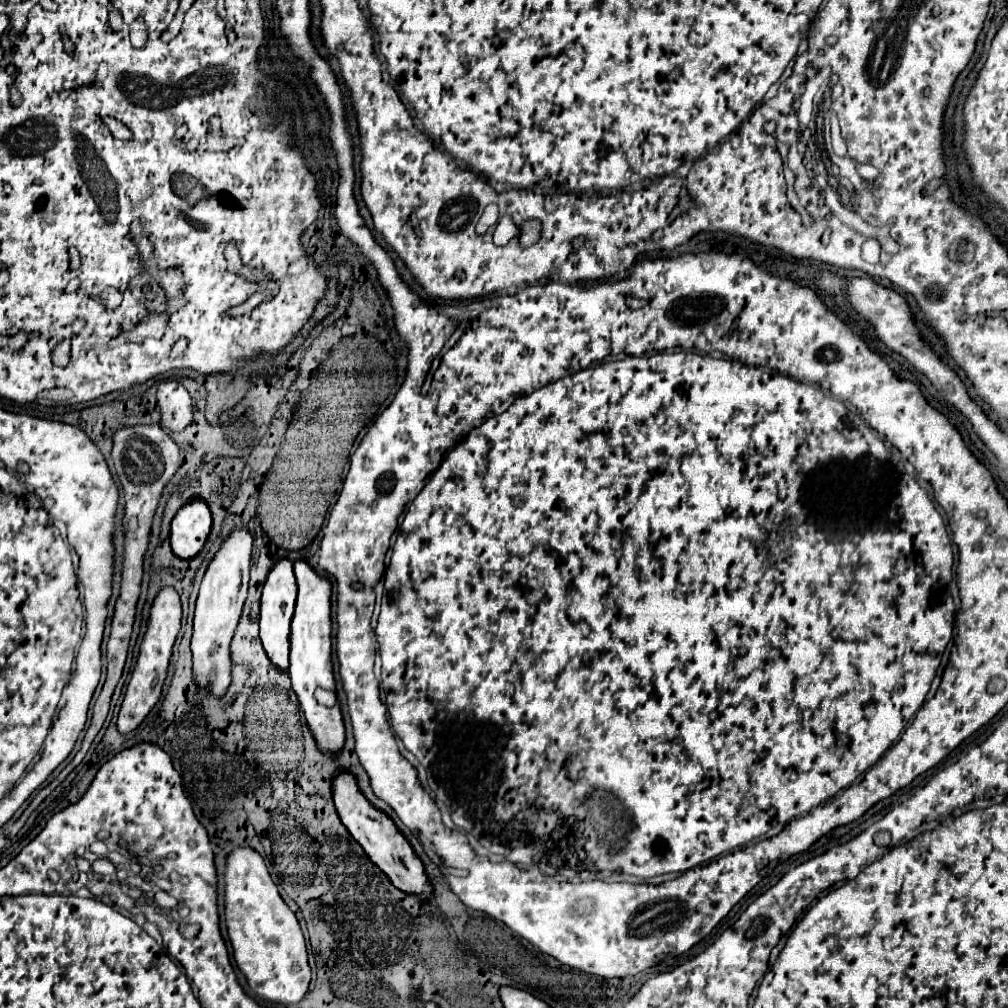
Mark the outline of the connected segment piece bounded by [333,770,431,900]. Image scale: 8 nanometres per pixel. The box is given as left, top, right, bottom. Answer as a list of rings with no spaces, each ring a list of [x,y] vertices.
[[[343,770],[343,772],[339,772],[339,776],[335,776],[335,780],[333,780],[333,800],[335,800],[341,822],[347,826],[351,836],[363,846],[363,850],[367,852],[371,862],[377,864],[391,878],[391,882],[395,886],[399,886],[399,890],[419,894],[419,898],[425,898],[425,900],[431,898],[431,884],[427,880],[427,874],[423,870],[421,860],[415,856],[415,852],[411,848],[411,844],[397,830],[393,820],[385,812],[375,808],[365,798],[365,794],[357,786],[357,778],[351,772]]]

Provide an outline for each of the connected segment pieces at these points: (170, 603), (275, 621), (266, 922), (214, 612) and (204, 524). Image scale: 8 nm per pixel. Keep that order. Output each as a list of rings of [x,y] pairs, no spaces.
[[[165,586],[157,592],[151,610],[149,610],[149,622],[147,622],[147,632],[143,636],[141,642],[141,650],[139,650],[139,658],[135,664],[135,670],[131,674],[121,710],[119,710],[119,718],[117,718],[117,728],[119,732],[131,732],[135,730],[143,718],[149,714],[149,710],[155,706],[155,702],[161,696],[161,686],[165,682],[167,676],[167,666],[169,666],[169,658],[171,658],[171,650],[175,644],[175,638],[179,634],[181,628],[181,602],[179,602],[179,594],[173,586]]]
[[[277,558],[273,568],[267,574],[265,584],[263,584],[259,636],[261,636],[261,642],[263,642],[267,656],[271,656],[273,664],[281,670],[289,668],[289,622],[293,616],[295,598],[297,598],[297,584],[295,584],[295,574],[293,574],[293,564],[287,558]]]
[[[237,846],[225,864],[225,924],[227,934],[233,946],[233,958],[237,968],[245,974],[249,988],[255,996],[259,996],[267,1004],[283,1004],[291,1006],[303,1000],[311,980],[311,968],[307,962],[307,948],[301,926],[289,906],[283,902],[275,882],[269,876],[269,870],[263,858],[251,846]]]
[[[245,524],[235,526],[231,534],[221,542],[219,552],[209,562],[195,604],[193,640],[191,640],[195,680],[199,680],[199,684],[207,684],[215,692],[215,696],[223,696],[223,692],[231,684],[229,642],[235,632],[235,624],[239,622],[243,602],[247,596],[251,550],[253,550],[253,534],[249,532],[249,528]]]
[[[191,498],[171,520],[171,548],[179,558],[193,558],[211,530],[211,512],[203,498]]]

